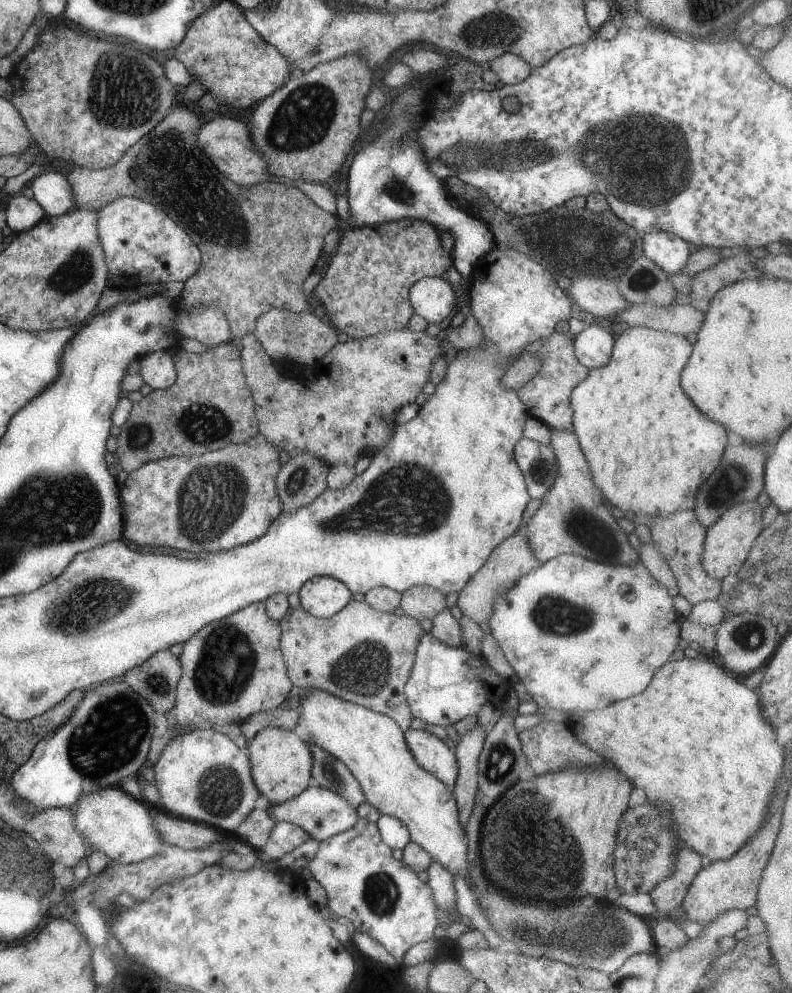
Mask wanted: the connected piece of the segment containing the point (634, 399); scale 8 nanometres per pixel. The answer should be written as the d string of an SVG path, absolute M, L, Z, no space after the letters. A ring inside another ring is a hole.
M630 327L615 337L610 362L606 366L589 370L588 376L576 388L572 389L573 431L578 437L579 445L589 464L593 483L597 489L601 490L603 498L612 502L614 506L618 506L622 512L634 512L634 515L650 514L650 516L656 517L688 509L694 510L697 505L696 495L700 486L718 468L722 455L725 454L726 444L730 444L728 436L731 436L731 434L726 434L725 427L708 420L705 414L696 410L696 406L690 402L690 398L682 392L682 386L680 386L681 372L684 370L692 351L693 345L686 339L686 336L657 331L648 327Z

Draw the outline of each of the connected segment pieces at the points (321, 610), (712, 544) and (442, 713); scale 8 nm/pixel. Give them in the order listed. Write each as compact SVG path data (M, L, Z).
M314 577L307 580L299 590L302 608L315 617L330 618L347 602L350 602L350 589L332 577Z
M757 501L741 502L726 510L712 526L707 528L701 561L710 578L722 582L723 578L740 570L748 558L756 537L764 527L763 511Z
M430 633L420 639L405 693L414 718L443 728L453 725L466 716L477 716L484 704L500 706L506 700L510 681L503 679L485 662L461 647L451 647L436 640Z

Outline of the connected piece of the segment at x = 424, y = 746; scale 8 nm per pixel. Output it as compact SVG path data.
M325 690L306 692L306 696L299 700L297 711L299 717L295 730L298 733L302 731L301 734L306 733L310 743L327 750L339 761L344 762L360 783L367 801L377 808L381 815L400 819L408 827L412 841L426 850L434 861L443 864L452 874L461 874L470 884L465 829L459 821L457 802L452 790L459 766L454 752L448 749L445 742L426 730L410 728L403 731L390 715L345 701Z

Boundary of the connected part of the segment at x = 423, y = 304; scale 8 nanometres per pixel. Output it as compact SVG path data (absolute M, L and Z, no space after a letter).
M422 277L409 292L409 301L416 314L439 325L452 312L457 294L446 277Z

